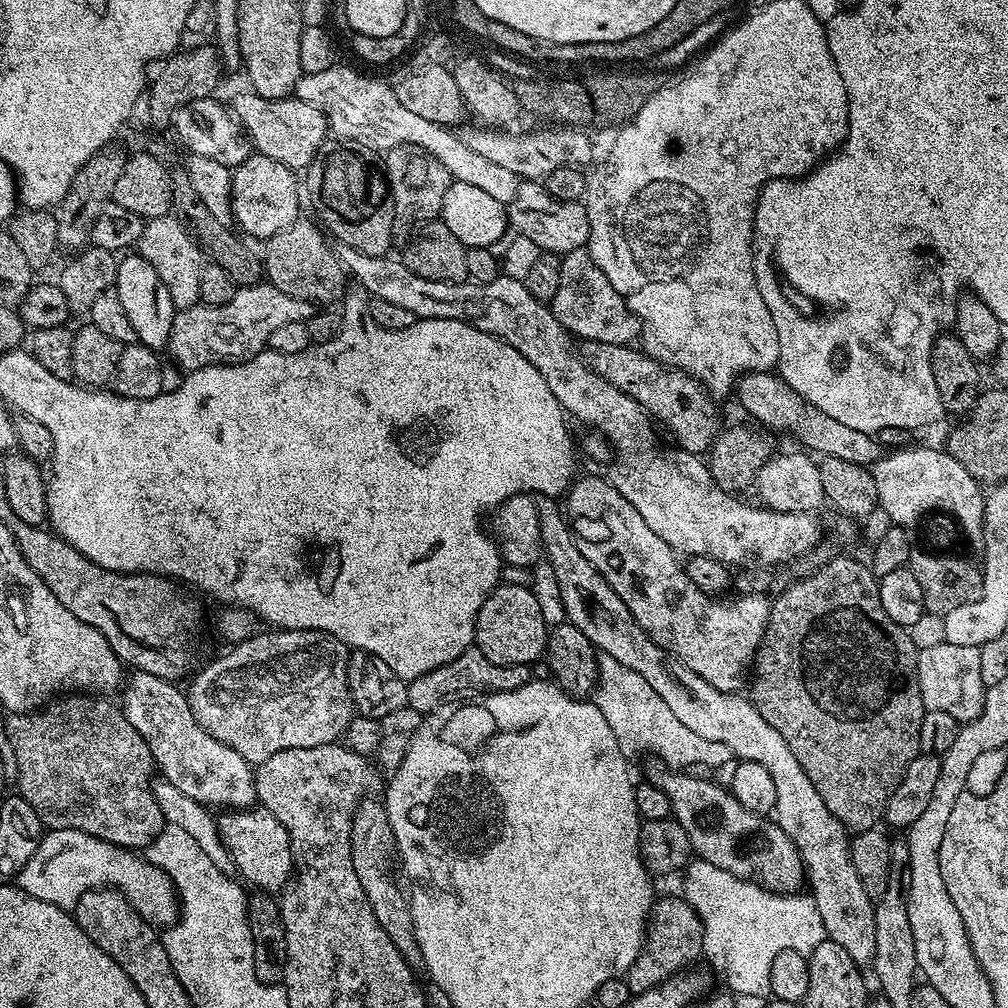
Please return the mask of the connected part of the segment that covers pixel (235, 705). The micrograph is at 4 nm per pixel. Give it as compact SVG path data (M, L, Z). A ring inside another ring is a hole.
M286 628L283 630L264 631L268 632L263 632L263 630L257 631L248 640L241 640L239 644L231 645L227 649L229 652L225 656L220 656L217 660L210 661L193 678L192 685L186 688L188 705L194 714L194 718L198 722L198 726L202 726L202 730L206 730L206 734L218 738L218 742L230 746L230 750L238 750L238 754L242 754L242 758L246 758L248 763L253 766L266 762L266 758L270 758L270 754L278 754L282 750L309 748L310 746L326 746L327 744L337 743L343 737L346 726L352 721L354 715L352 695L348 689L348 658L350 649L347 644L344 644L330 634L319 632L318 630Z

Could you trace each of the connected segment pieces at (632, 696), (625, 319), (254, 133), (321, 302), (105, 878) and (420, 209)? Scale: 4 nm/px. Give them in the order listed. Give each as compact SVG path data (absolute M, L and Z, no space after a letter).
M601 655L598 659L594 702L598 710L602 710L606 722L610 722L610 730L614 730L614 738L618 738L618 746L626 754L652 752L648 754L677 770L687 770L694 762L706 763L713 770L719 770L734 759L725 743L710 742L694 734L689 727L682 726L673 711L650 687L650 682L646 682L642 674L630 670L630 666L622 666L622 662L615 658Z
M587 247L563 253L560 269L558 291L550 301L550 307L554 318L558 318L568 333L580 340L626 345L631 345L635 341L632 339L641 335L641 322L629 310L625 293L598 270Z
M245 90L230 103L234 113L255 151L266 158L274 158L274 162L282 162L282 166L293 170L307 169L308 163L318 154L318 150L329 139L328 119L318 106L310 106L295 98L271 100L262 98L258 93Z
M297 218L278 234L263 241L262 272L267 283L272 284L282 294L310 302L313 306L332 306L343 301L346 291L346 269L339 255L324 241L325 233L311 219Z
M54 828L45 831L41 835L38 850L34 850L30 862L22 866L15 883L26 894L30 894L30 898L39 898L42 902L50 902L50 906L65 910L75 909L82 893L107 886L121 892L130 906L134 906L134 910L138 910L138 914L142 914L142 918L153 926L175 924L180 915L176 887L161 868L154 867L147 858L135 851L119 848L82 830Z
M399 144L383 153L382 167L384 177L388 179L388 189L392 192L397 221L427 222L439 217L442 198L446 198L446 190L450 190L453 179L434 154L422 150L422 146Z

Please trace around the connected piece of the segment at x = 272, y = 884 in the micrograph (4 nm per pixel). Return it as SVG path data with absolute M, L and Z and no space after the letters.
M259 806L228 810L221 816L224 817L218 820L220 837L234 862L239 879L249 880L253 889L269 894L279 893L289 883L294 872L286 826L282 826L282 822L278 822L270 810Z

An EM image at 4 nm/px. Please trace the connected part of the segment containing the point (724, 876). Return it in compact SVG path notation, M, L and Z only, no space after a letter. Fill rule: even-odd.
M699 858L693 859L683 869L683 876L682 895L698 914L704 927L703 959L705 961L708 959L724 975L725 982L729 984L727 987L737 997L767 997L770 993L770 966L774 962L774 957L782 954L782 950L798 950L807 954L826 938L822 917L811 895L773 892L771 888L763 887L755 880L743 880L730 874L726 869L716 868L710 862Z

